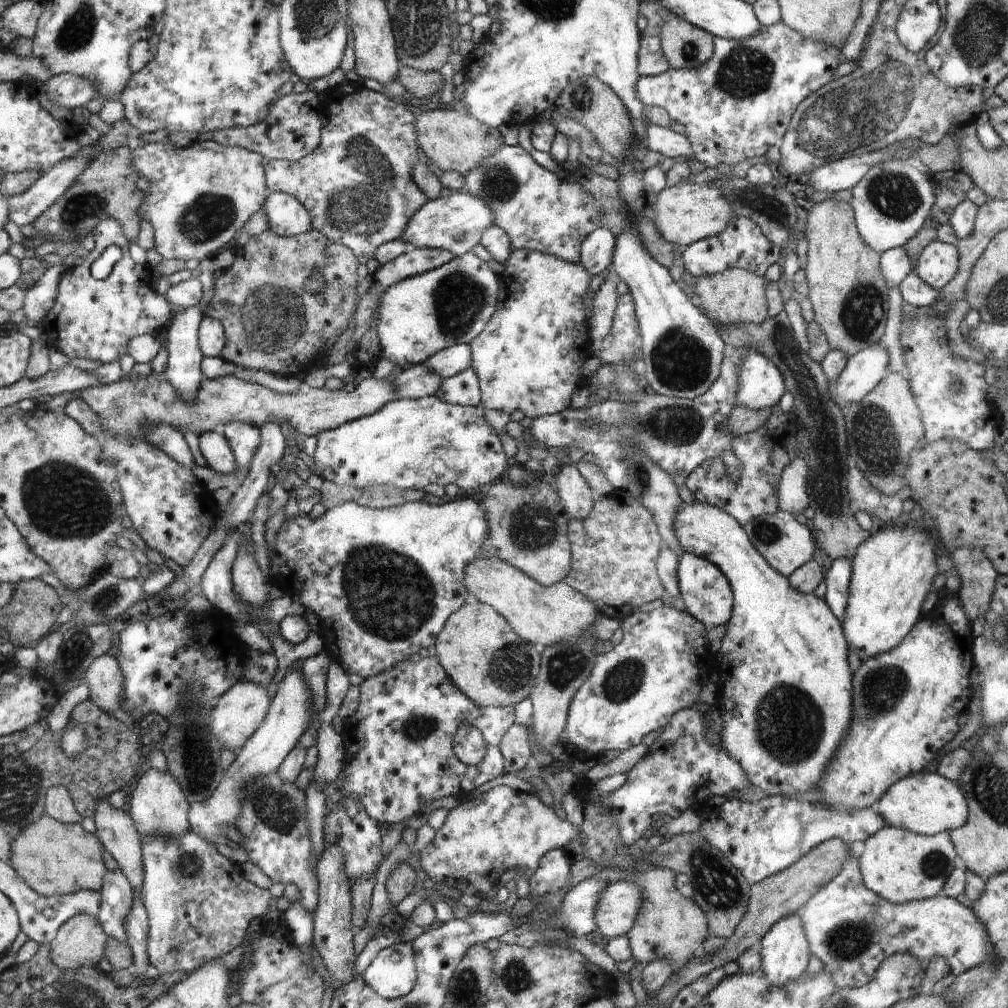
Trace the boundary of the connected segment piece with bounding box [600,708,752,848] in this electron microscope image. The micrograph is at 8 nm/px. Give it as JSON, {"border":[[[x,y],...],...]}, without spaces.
{"border":[[[696,708],[682,709],[673,714],[671,721],[662,729],[662,734],[656,740],[672,740],[672,746],[676,746],[676,756],[674,748],[655,748],[647,752],[630,770],[628,779],[620,788],[601,798],[603,809],[613,816],[619,826],[624,848],[644,836],[654,814],[668,814],[670,818],[676,818],[685,810],[696,808],[700,799],[708,799],[710,795],[728,796],[734,790],[742,790],[752,785],[742,767],[730,758],[724,748],[706,739],[703,715]]]}

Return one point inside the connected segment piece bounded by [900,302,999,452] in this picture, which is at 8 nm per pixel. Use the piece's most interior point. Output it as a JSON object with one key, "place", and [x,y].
{"place":[950,392]}

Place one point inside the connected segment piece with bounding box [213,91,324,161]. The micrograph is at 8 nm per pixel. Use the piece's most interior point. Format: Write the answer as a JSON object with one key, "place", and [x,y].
{"place":[292,129]}

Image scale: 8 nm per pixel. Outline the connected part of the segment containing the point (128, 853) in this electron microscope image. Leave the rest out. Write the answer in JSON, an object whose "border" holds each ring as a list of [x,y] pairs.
{"border":[[[107,798],[100,800],[94,814],[94,822],[96,825],[96,834],[106,850],[118,862],[121,871],[127,876],[129,882],[133,885],[133,890],[140,894],[145,880],[144,854],[142,836],[137,827],[134,826],[133,817],[128,813],[127,809],[119,809],[112,806]]]}

